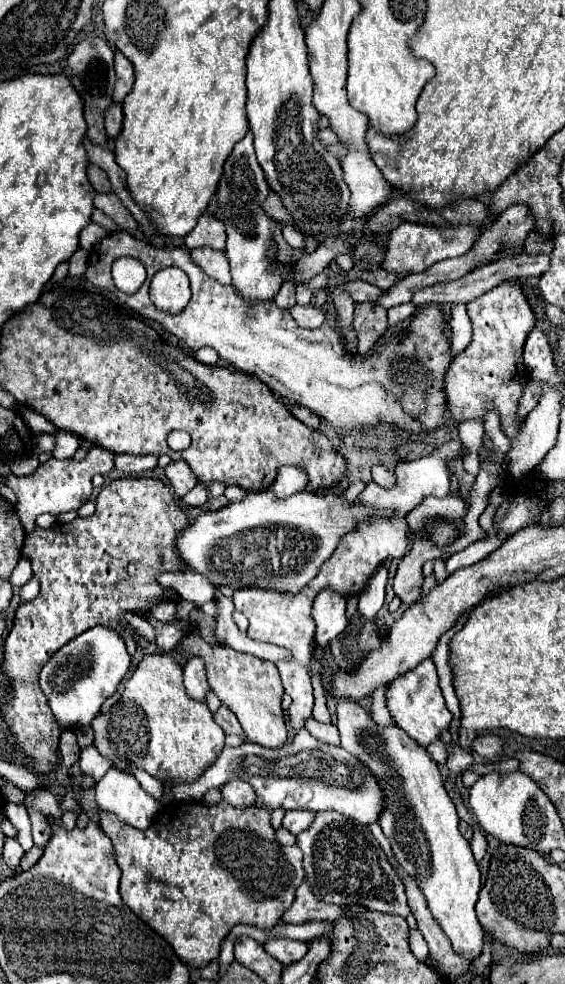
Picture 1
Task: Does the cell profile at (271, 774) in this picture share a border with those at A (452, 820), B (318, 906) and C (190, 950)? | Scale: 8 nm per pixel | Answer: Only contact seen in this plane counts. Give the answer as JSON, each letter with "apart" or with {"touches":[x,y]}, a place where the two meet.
{"A":{"touches":[369,772]},"B":"apart","C":{"touches":[189,800]}}

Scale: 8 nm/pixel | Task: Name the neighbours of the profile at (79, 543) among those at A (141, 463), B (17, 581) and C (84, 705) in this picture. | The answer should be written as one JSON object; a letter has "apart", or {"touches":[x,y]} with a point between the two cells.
{"A":{"touches":[129,475]},"B":{"touches":[29,564]},"C":{"touches":[54,653]}}

